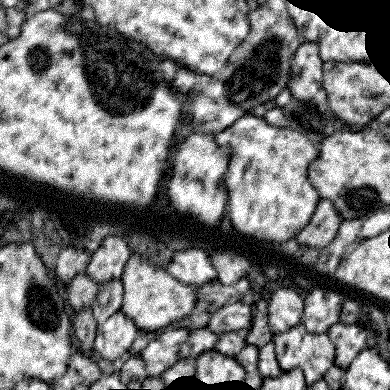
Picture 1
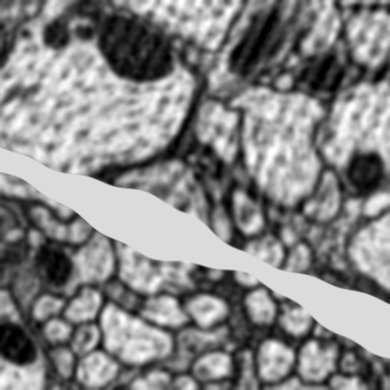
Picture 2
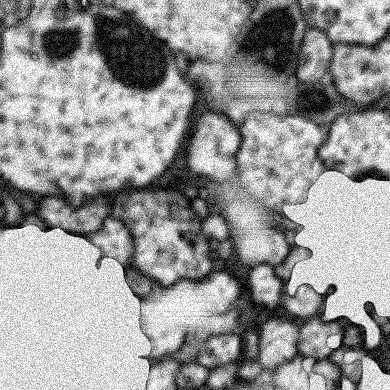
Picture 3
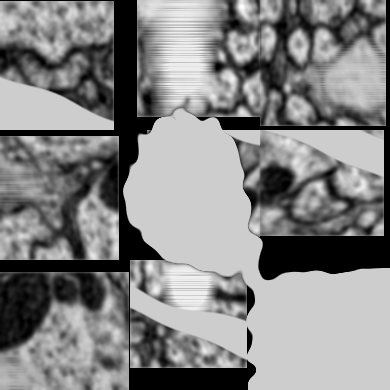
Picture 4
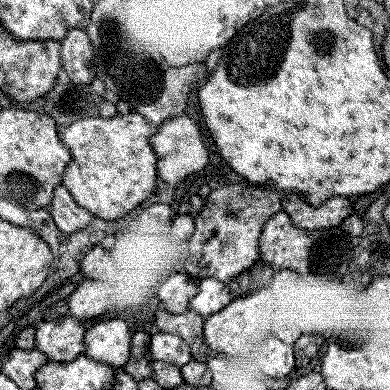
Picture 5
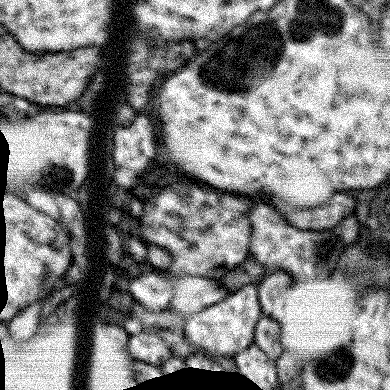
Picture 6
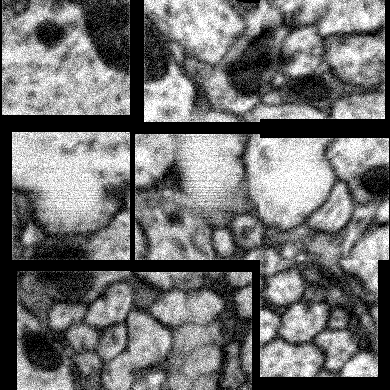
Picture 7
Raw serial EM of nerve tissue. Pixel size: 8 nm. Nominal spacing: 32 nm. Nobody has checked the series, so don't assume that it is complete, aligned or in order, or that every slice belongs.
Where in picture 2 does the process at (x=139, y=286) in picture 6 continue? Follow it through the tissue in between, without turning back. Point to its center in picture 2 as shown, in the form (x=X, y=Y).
(x=206, y=308)

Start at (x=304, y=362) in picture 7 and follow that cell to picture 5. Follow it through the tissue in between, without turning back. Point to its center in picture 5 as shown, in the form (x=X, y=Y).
(x=63, y=383)

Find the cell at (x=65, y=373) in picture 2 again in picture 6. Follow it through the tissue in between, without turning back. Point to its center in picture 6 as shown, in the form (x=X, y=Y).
(x=291, y=363)

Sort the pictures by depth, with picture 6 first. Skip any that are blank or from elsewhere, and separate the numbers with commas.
6, 4, 2, 1, 7, 5, 3

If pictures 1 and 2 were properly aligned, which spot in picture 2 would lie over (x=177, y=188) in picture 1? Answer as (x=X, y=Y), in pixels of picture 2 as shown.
(x=200, y=128)

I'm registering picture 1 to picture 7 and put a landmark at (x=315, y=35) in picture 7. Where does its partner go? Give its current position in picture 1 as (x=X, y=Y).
(x=318, y=56)

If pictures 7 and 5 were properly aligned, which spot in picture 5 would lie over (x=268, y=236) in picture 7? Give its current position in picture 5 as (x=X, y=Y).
(x=129, y=221)

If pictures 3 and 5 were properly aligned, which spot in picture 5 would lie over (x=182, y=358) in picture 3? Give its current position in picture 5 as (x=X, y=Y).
(x=205, y=356)

